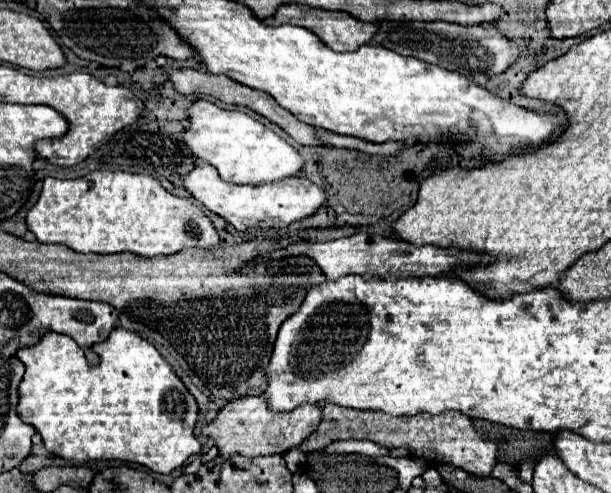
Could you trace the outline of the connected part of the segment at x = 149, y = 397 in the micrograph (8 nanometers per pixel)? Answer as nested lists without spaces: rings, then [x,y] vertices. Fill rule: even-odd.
[[[115,327],[113,333],[101,343],[101,363],[95,367],[89,367],[85,351],[71,337],[51,331],[45,333],[37,345],[19,349],[17,357],[25,365],[25,375],[19,383],[19,419],[39,431],[47,451],[53,455],[77,463],[101,459],[133,461],[155,473],[171,473],[173,469],[185,465],[191,455],[201,451],[201,443],[193,435],[199,415],[193,395],[173,373],[161,353],[137,333]]]

